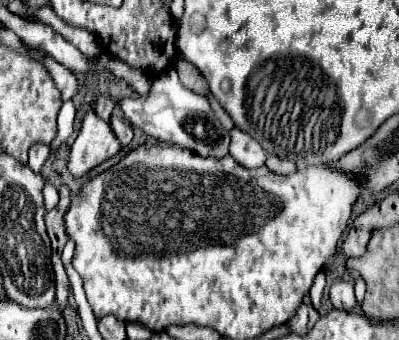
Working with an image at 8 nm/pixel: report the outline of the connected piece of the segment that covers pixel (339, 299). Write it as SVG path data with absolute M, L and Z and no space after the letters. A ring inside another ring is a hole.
M337 281L329 289L329 299L335 309L351 311L357 305L355 293L353 293L353 283L351 281Z

